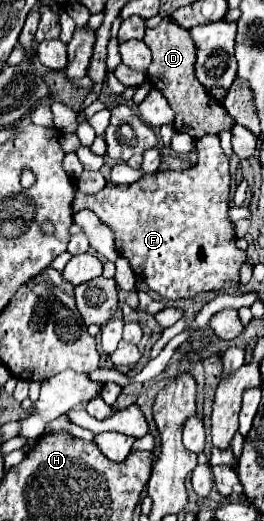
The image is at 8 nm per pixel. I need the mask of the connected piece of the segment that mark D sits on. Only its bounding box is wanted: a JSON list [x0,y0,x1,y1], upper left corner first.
[144,17,232,139]

